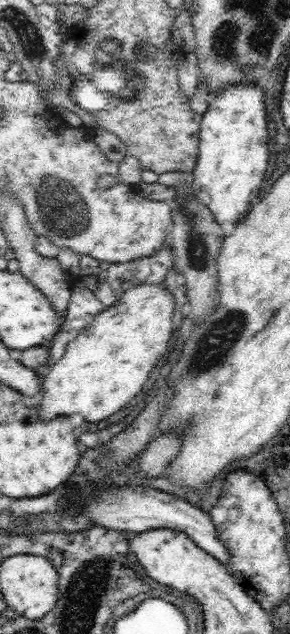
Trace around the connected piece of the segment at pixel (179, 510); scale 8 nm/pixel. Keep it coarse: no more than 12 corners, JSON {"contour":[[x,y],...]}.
{"contour":[[67,484],[63,515],[106,529],[171,528],[222,564],[209,512],[143,486]]}

